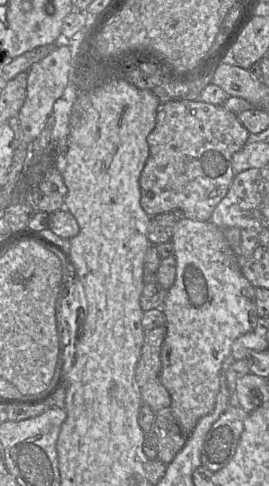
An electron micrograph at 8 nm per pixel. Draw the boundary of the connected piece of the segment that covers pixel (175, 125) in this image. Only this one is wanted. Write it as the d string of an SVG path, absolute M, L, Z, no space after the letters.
M198 100L161 104L155 127L147 138L149 157L139 178L144 211L150 217L174 213L179 217L210 221L235 176L233 155L245 145L249 134L237 115L223 105Z

